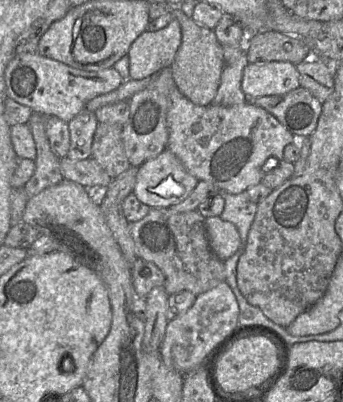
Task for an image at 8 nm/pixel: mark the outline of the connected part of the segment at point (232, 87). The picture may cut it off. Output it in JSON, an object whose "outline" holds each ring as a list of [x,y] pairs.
{"outline":[[[245,48],[234,63],[225,64],[216,96],[211,104],[235,106],[249,100],[241,89],[243,71],[248,64]]]}

